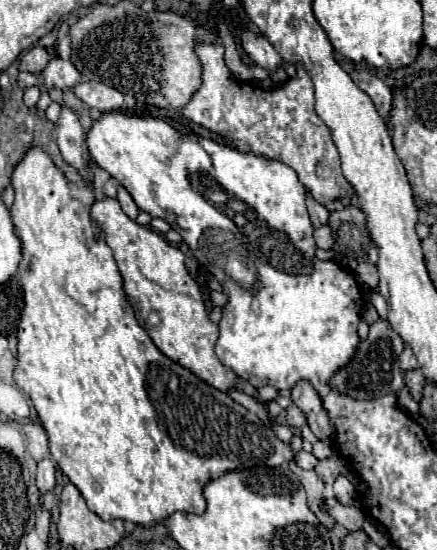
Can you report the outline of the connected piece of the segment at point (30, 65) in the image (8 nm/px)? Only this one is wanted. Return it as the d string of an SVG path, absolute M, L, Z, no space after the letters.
M34 46L26 52L22 52L20 56L20 70L28 70L28 72L40 72L48 62L48 52L40 46Z

